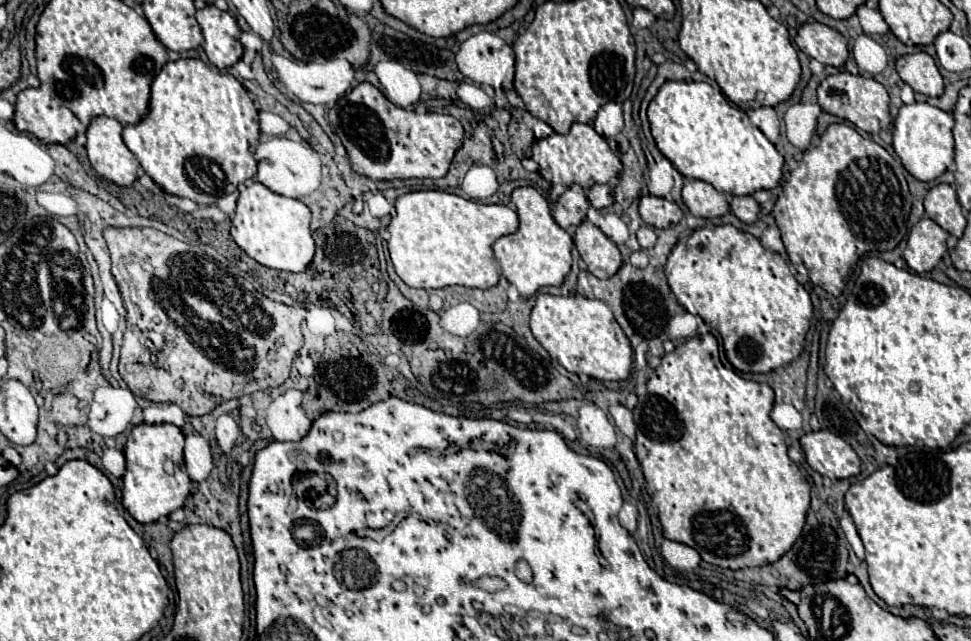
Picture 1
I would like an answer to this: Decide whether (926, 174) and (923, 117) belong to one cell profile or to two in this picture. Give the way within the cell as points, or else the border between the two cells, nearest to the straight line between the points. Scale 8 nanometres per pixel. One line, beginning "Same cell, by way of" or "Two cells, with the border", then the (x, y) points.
Same cell, by way of (932, 161), (924, 150)

